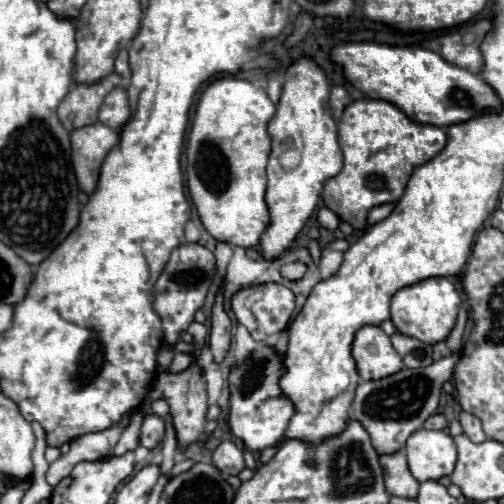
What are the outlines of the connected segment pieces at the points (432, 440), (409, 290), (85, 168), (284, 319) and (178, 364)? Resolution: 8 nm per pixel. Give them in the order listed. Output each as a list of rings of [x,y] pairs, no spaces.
[[[416,430],[406,440],[410,472],[418,482],[450,476],[456,464],[456,444],[442,430]]]
[[[426,278],[418,284],[398,290],[392,296],[392,322],[398,332],[418,338],[426,344],[436,344],[448,338],[450,330],[456,324],[458,308],[460,308],[460,294],[454,282],[450,282],[448,278]]]
[[[94,122],[92,126],[84,126],[80,130],[72,130],[72,166],[78,178],[80,188],[86,194],[92,194],[98,182],[100,164],[112,146],[118,144],[120,134],[102,122]]]
[[[260,284],[260,286],[240,288],[232,296],[230,306],[238,318],[238,324],[242,324],[256,342],[262,342],[266,340],[266,336],[282,332],[288,326],[290,316],[294,312],[294,292],[284,284]]]
[[[176,354],[170,368],[168,368],[168,372],[182,372],[184,368],[190,366],[190,362],[192,362],[192,358],[188,354]]]

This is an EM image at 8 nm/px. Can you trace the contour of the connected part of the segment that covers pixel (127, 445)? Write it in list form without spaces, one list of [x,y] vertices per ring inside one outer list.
[[[134,412],[134,414],[130,416],[128,426],[122,430],[122,436],[120,436],[118,444],[114,446],[114,450],[112,450],[110,454],[120,456],[120,454],[124,454],[124,452],[128,452],[128,450],[136,450],[138,438],[140,438],[140,426],[142,426],[142,420],[144,420],[144,414],[142,414],[142,412]]]

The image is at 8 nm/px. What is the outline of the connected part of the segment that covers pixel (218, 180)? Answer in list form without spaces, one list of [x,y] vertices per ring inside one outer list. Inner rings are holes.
[[[242,78],[214,80],[198,100],[186,146],[186,178],[204,228],[220,242],[256,248],[270,224],[264,194],[270,156],[268,122],[274,112],[276,106],[266,90]]]

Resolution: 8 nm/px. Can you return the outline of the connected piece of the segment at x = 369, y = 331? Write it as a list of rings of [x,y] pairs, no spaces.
[[[364,326],[358,330],[352,344],[352,356],[362,380],[380,380],[404,368],[402,358],[392,348],[390,336],[378,326]]]

